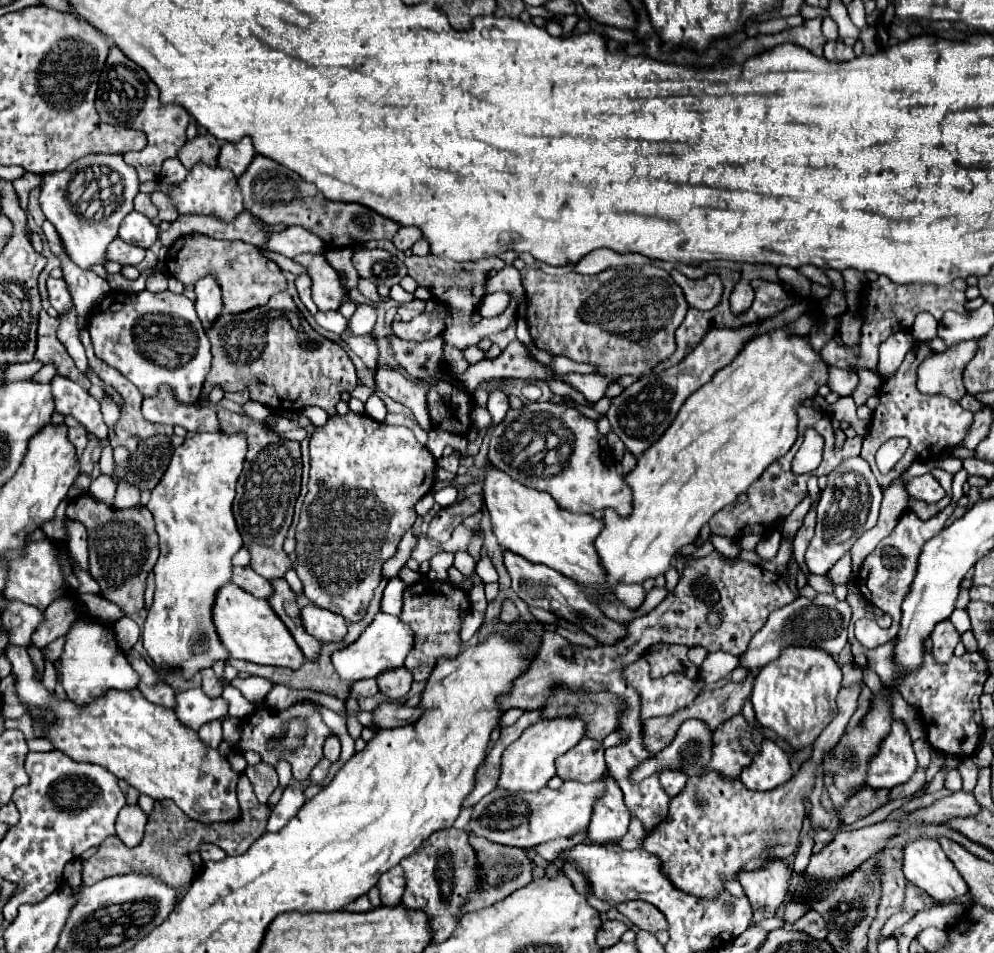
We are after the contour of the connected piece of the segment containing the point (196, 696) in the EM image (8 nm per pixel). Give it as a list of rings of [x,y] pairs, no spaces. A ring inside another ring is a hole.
[[[200,688],[176,694],[176,714],[180,722],[192,730],[200,730],[202,724],[210,720],[222,720],[228,714],[228,702],[220,698],[206,696]]]

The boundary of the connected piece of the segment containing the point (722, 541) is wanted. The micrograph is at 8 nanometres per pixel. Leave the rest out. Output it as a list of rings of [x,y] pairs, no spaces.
[[[710,534],[710,538],[708,538],[708,540],[710,540],[710,542],[712,542],[712,546],[714,546],[720,554],[724,554],[724,556],[736,558],[736,556],[740,554],[740,546],[738,546],[738,542],[734,542],[732,538],[722,538],[722,536]]]

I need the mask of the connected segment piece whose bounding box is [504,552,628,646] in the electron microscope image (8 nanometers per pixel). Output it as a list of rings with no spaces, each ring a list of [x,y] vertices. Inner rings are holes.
[[[504,552],[504,564],[508,568],[508,574],[512,576],[512,590],[528,604],[528,606],[536,606],[536,608],[544,608],[548,612],[552,612],[556,618],[562,618],[570,624],[580,626],[580,630],[584,630],[586,634],[590,634],[600,646],[612,646],[618,644],[620,640],[624,640],[628,636],[628,626],[624,622],[614,622],[608,620],[604,616],[604,612],[592,604],[584,590],[578,590],[578,584],[562,574],[558,574],[556,570],[544,566],[544,564],[532,564],[528,560],[524,560],[518,554],[512,552]]]

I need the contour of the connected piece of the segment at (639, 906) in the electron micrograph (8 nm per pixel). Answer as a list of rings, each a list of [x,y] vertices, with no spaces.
[[[622,902],[616,908],[640,930],[648,930],[652,934],[658,930],[668,930],[668,924],[666,924],[666,918],[662,918],[662,912],[654,910],[654,906],[650,906],[648,902]]]

